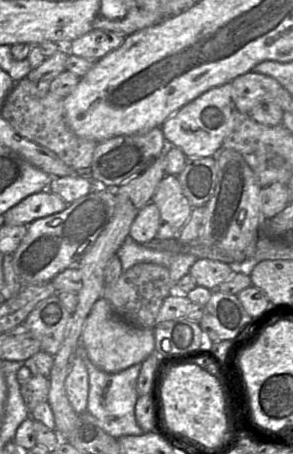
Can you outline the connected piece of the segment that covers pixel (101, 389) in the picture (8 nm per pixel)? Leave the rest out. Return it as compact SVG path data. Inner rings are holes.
M80 344L76 355L85 363L89 376L87 412L95 417L101 428L113 438L142 435L143 430L135 418L135 405L138 399L137 379L142 364L137 363L121 372L110 374L98 369L90 361L86 349Z

